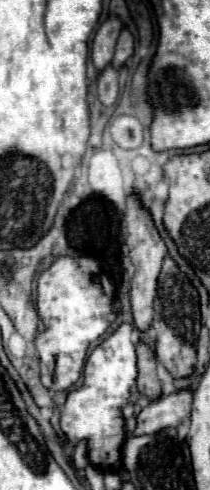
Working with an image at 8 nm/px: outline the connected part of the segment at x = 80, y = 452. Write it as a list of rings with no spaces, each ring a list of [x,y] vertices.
[[[79,442],[73,450],[73,466],[77,470],[85,470],[89,466],[89,460],[87,460],[87,448],[85,448],[85,442]]]

